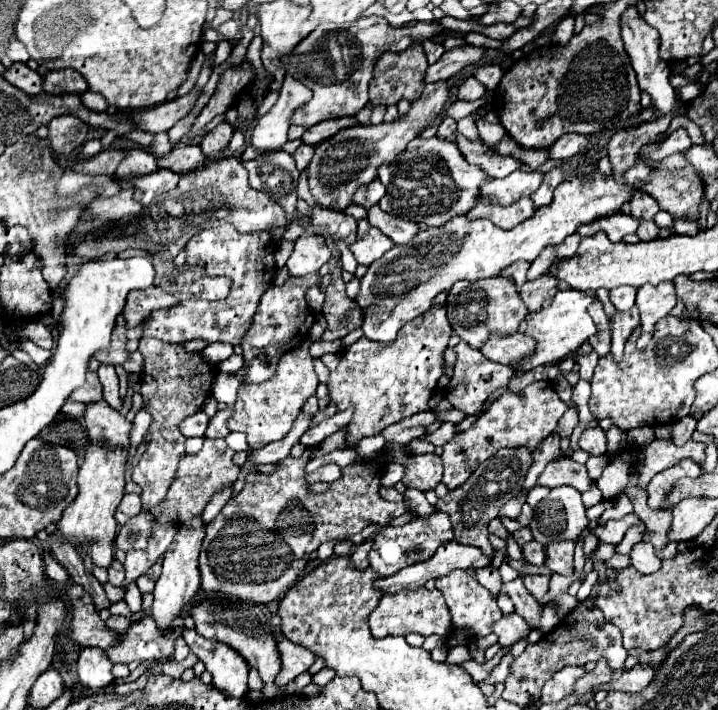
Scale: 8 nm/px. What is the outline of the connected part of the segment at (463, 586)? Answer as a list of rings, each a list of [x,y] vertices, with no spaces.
[[[453,571],[447,577],[437,579],[437,589],[443,593],[445,603],[453,615],[453,635],[461,645],[467,645],[475,637],[485,637],[491,633],[491,625],[501,619],[501,611],[493,595],[481,587],[475,579],[475,571]]]

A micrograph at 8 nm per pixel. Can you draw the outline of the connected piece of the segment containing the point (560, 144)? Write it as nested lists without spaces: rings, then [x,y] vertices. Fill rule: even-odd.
[[[567,133],[563,137],[559,137],[551,147],[549,147],[549,155],[551,159],[569,159],[573,155],[577,155],[579,151],[587,149],[591,145],[591,137],[587,135],[577,135],[577,133]]]

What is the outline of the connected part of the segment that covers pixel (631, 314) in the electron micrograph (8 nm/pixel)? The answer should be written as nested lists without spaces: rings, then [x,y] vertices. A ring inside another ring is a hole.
[[[635,307],[629,311],[615,311],[609,321],[611,321],[611,353],[615,355],[615,361],[619,361],[623,357],[623,345],[627,337],[639,325],[639,313]]]

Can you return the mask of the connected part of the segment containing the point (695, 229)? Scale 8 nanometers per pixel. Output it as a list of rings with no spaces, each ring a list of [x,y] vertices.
[[[673,219],[673,229],[679,235],[697,235],[701,231],[701,223],[693,219]]]

